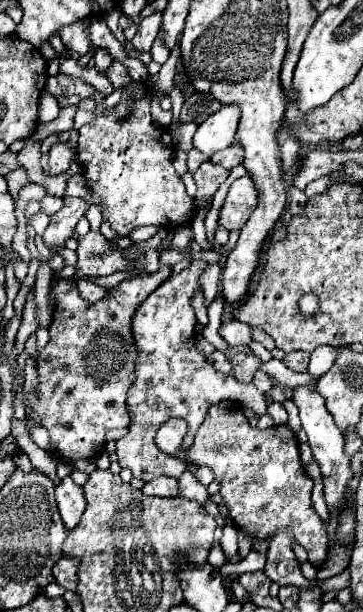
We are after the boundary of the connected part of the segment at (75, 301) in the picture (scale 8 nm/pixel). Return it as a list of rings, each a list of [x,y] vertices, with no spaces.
[[[160,265],[160,269],[156,273],[146,273],[146,275],[138,275],[138,277],[130,277],[130,279],[124,279],[120,281],[116,287],[112,287],[106,297],[98,303],[86,303],[80,295],[78,295],[78,289],[76,289],[76,283],[74,279],[56,279],[52,283],[52,297],[54,297],[54,313],[52,313],[52,325],[50,325],[50,341],[48,345],[40,351],[38,355],[38,373],[40,373],[40,385],[38,385],[38,397],[32,397],[30,403],[32,403],[32,413],[28,417],[34,417],[36,421],[44,421],[44,427],[48,429],[50,433],[50,441],[52,441],[52,447],[56,449],[56,453],[64,459],[64,461],[76,461],[76,459],[96,459],[98,453],[104,449],[104,441],[106,441],[106,431],[108,429],[114,429],[114,427],[128,427],[130,425],[130,415],[128,415],[128,409],[126,409],[126,393],[130,389],[130,383],[134,381],[134,339],[130,339],[130,319],[138,307],[138,303],[142,303],[156,287],[160,287],[168,277],[170,277],[172,269],[168,265]]]

